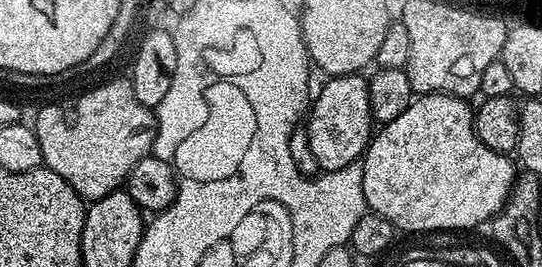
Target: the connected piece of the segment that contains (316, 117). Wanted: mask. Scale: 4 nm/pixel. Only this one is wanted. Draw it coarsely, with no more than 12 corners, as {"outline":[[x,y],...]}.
{"outline":[[335,75],[309,104],[304,129],[323,172],[370,145],[370,85]]}

